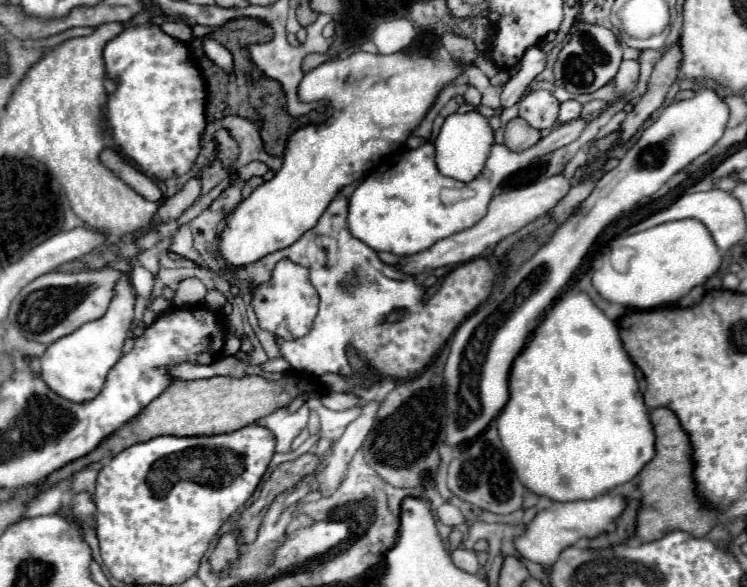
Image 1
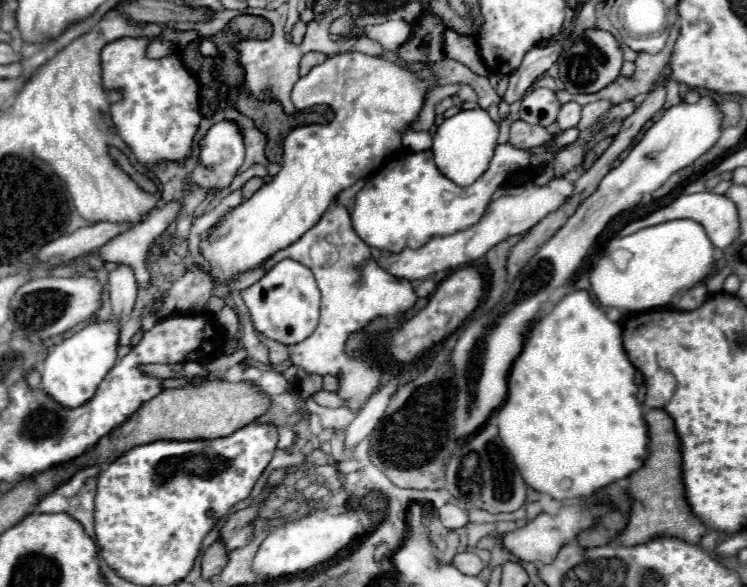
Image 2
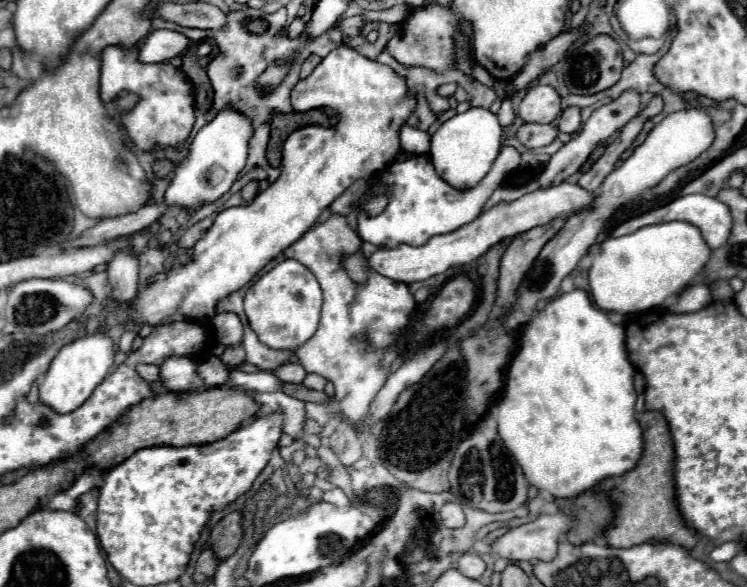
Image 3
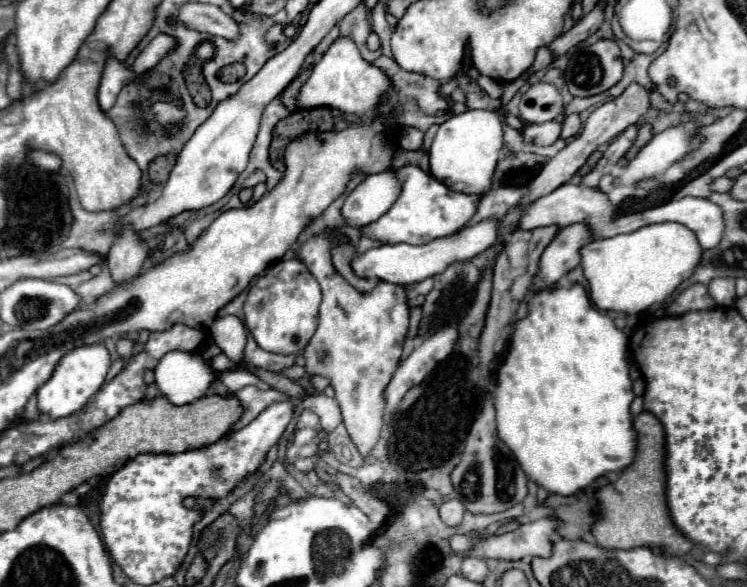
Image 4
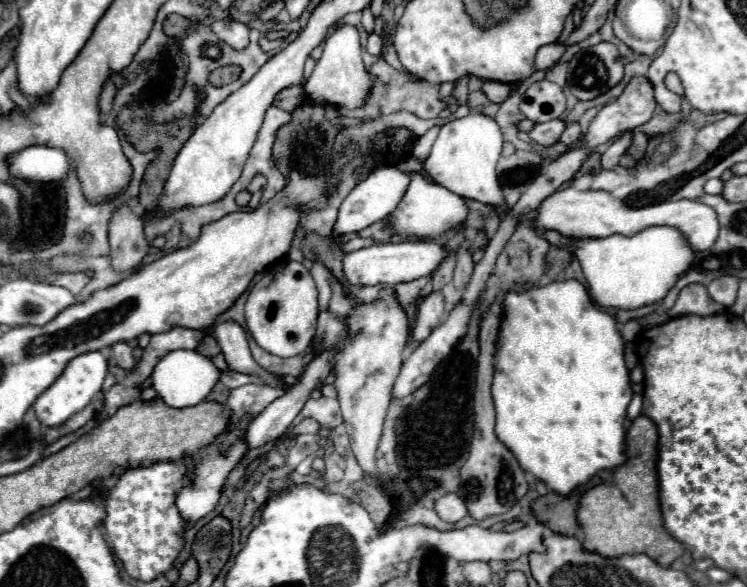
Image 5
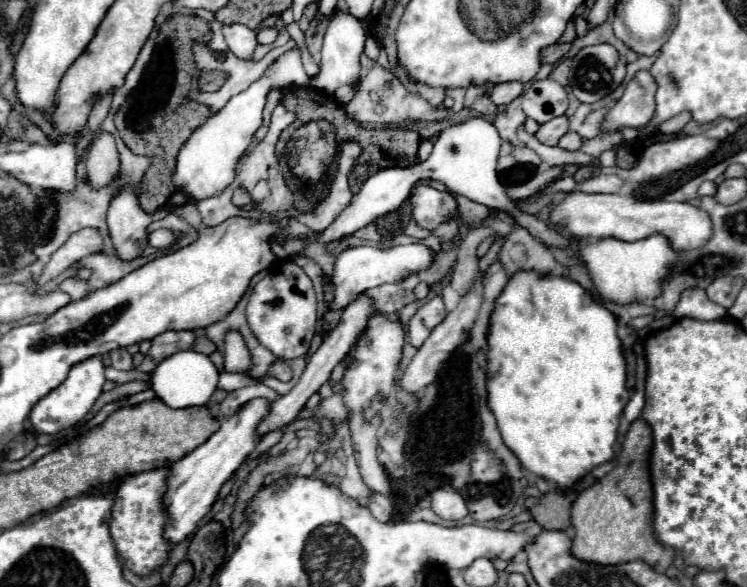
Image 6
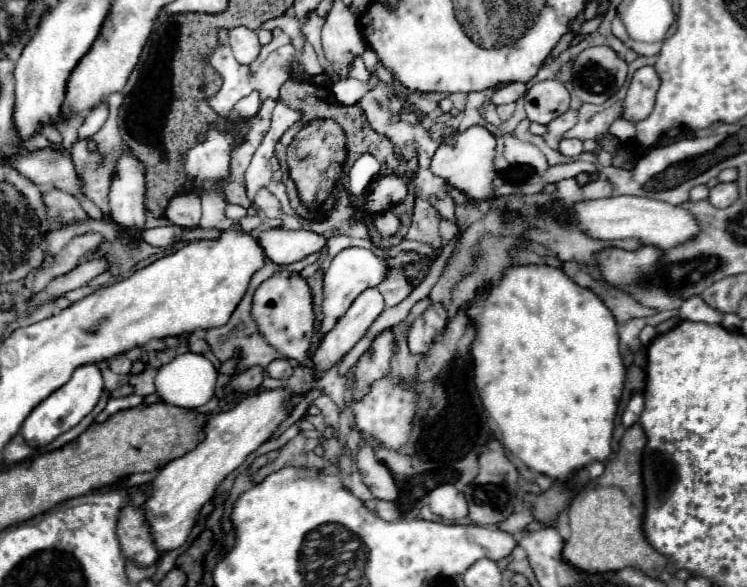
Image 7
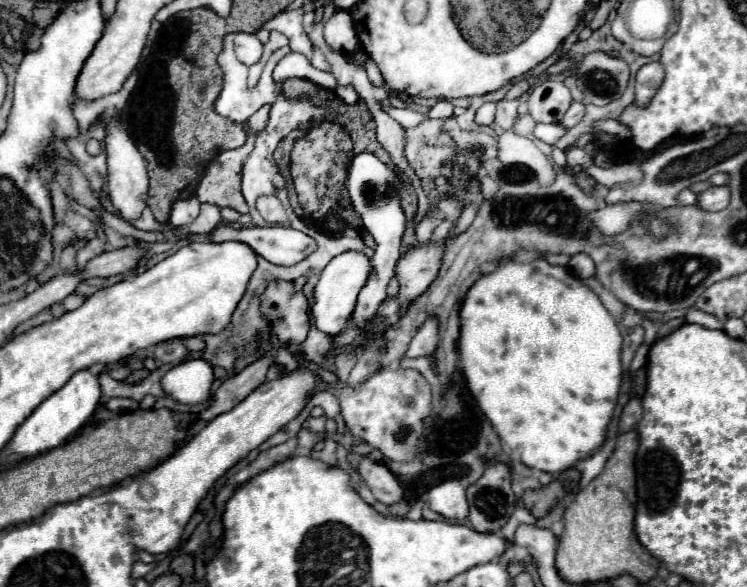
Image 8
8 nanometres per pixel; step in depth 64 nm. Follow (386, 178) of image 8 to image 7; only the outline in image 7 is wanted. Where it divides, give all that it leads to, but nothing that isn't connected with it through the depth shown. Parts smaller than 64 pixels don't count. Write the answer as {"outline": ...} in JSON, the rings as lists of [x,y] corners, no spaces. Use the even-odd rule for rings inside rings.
{"outline":[[[362,154],[350,168],[348,172],[348,184],[350,184],[350,194],[358,200],[364,200],[368,194],[368,186],[372,184],[374,178],[382,176],[382,166],[372,154]],[[386,210],[386,212],[374,214],[372,224],[374,224],[374,228],[378,230],[378,234],[382,238],[392,238],[400,228],[400,218],[392,210]],[[376,286],[364,290],[354,300],[350,310],[340,318],[336,328],[324,336],[318,352],[312,356],[316,364],[316,376],[322,376],[322,372],[332,368],[348,350],[352,350],[382,310],[384,298],[380,290]]]}

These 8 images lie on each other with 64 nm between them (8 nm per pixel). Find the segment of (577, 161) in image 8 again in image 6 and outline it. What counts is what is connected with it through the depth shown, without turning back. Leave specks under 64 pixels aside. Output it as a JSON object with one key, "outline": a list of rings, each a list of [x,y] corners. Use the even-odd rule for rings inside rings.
{"outline":[[[568,132],[568,134],[564,134],[564,136],[560,138],[558,146],[560,146],[562,150],[574,152],[574,150],[580,150],[580,146],[582,146],[582,138],[580,138],[578,134],[574,134],[574,132]]]}

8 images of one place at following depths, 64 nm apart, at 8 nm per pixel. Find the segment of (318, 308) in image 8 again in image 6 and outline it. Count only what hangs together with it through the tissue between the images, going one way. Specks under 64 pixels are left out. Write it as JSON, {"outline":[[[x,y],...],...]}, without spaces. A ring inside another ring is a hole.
{"outline":[[[408,244],[408,246],[394,246],[388,250],[372,248],[372,246],[360,246],[360,248],[348,248],[338,254],[334,272],[330,274],[330,284],[334,288],[334,298],[328,304],[328,310],[344,310],[352,298],[360,296],[368,288],[380,286],[384,282],[396,282],[402,280],[408,274],[420,272],[432,264],[434,254],[424,244]]]}

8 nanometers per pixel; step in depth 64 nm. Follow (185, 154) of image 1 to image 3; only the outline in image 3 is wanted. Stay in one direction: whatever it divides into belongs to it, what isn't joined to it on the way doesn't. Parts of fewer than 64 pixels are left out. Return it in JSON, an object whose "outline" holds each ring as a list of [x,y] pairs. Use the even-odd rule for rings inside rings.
{"outline":[[[108,46],[102,52],[102,76],[100,76],[100,98],[104,104],[114,100],[122,90],[138,94],[142,100],[134,110],[122,116],[124,130],[140,150],[154,150],[162,146],[182,144],[194,124],[194,98],[192,86],[176,68],[160,64],[140,64],[138,54],[120,46]]]}

